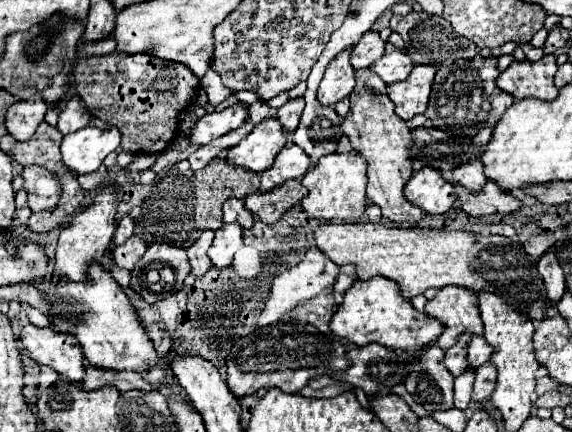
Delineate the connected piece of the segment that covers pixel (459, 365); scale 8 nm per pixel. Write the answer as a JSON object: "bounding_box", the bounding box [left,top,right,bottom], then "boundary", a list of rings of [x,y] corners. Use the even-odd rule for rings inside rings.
{"bounding_box":[445,334,471,376],"boundary":[[[463,334],[459,338],[459,342],[455,346],[451,346],[445,354],[445,368],[453,374],[453,376],[459,376],[467,370],[467,360],[465,360],[465,354],[467,354],[467,342],[469,342],[471,334]]]}

